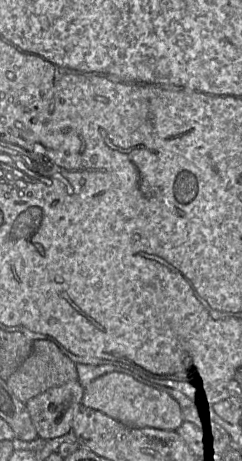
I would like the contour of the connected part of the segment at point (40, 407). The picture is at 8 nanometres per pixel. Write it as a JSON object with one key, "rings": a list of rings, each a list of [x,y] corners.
{"rings":[[[78,381],[51,388],[25,403],[38,437],[50,440],[71,431],[84,388]]]}

